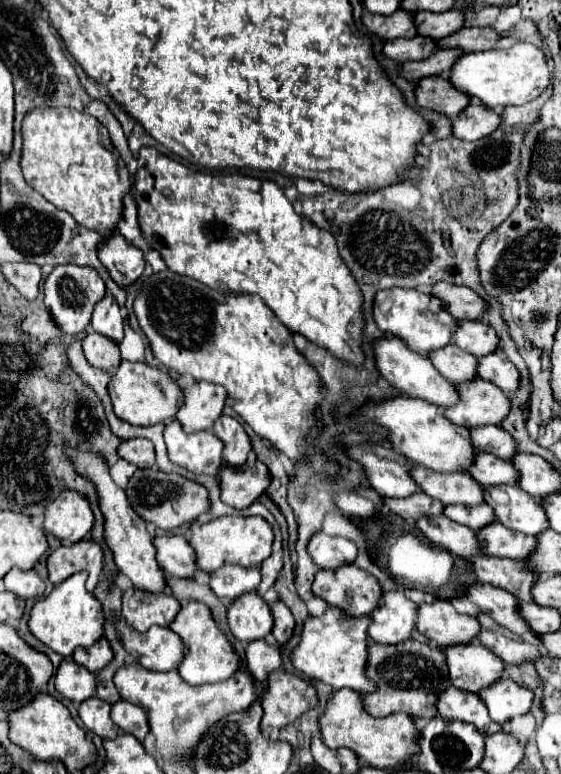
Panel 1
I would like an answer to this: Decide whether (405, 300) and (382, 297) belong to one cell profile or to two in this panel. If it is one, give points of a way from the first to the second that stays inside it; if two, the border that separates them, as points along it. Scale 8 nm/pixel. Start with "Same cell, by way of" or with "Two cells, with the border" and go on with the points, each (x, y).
Same cell, by way of (394, 295)

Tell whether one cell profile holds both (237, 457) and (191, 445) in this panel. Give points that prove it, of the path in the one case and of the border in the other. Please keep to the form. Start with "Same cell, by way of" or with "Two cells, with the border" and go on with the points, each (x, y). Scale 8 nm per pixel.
Two cells, with the border (211, 431), (221, 440), (221, 443), (223, 443), (224, 445), (224, 449), (222, 450), (223, 462)

